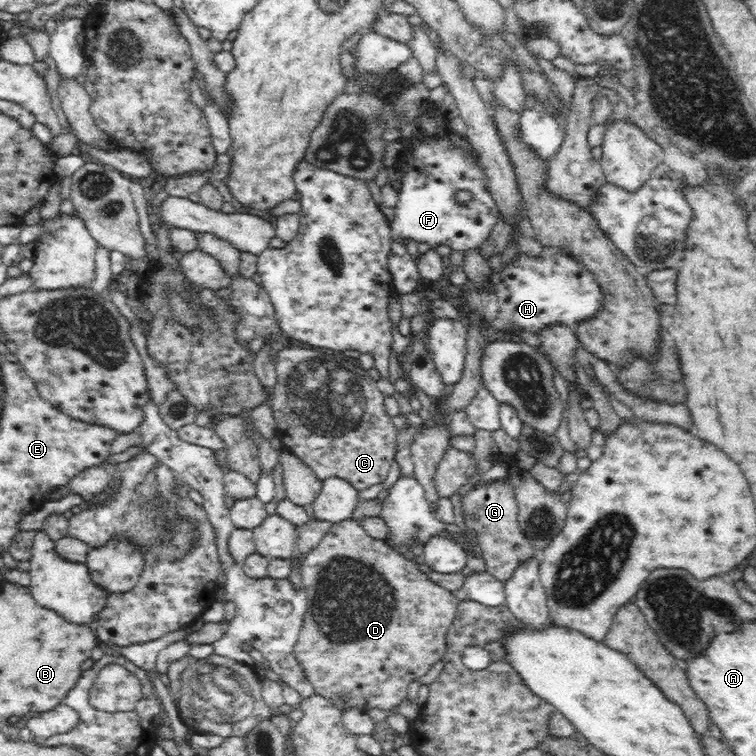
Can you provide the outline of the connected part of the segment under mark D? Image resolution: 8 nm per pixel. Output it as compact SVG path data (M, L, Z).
M354 519L331 526L320 544L306 554L301 574L307 610L293 654L302 665L304 677L316 694L327 697L342 712L353 708L364 710L364 706L385 710L389 730L405 736L409 720L398 712L398 706L406 699L410 683L443 661L447 631L459 606L458 597L430 582L416 563L406 560L382 539L368 536Z

